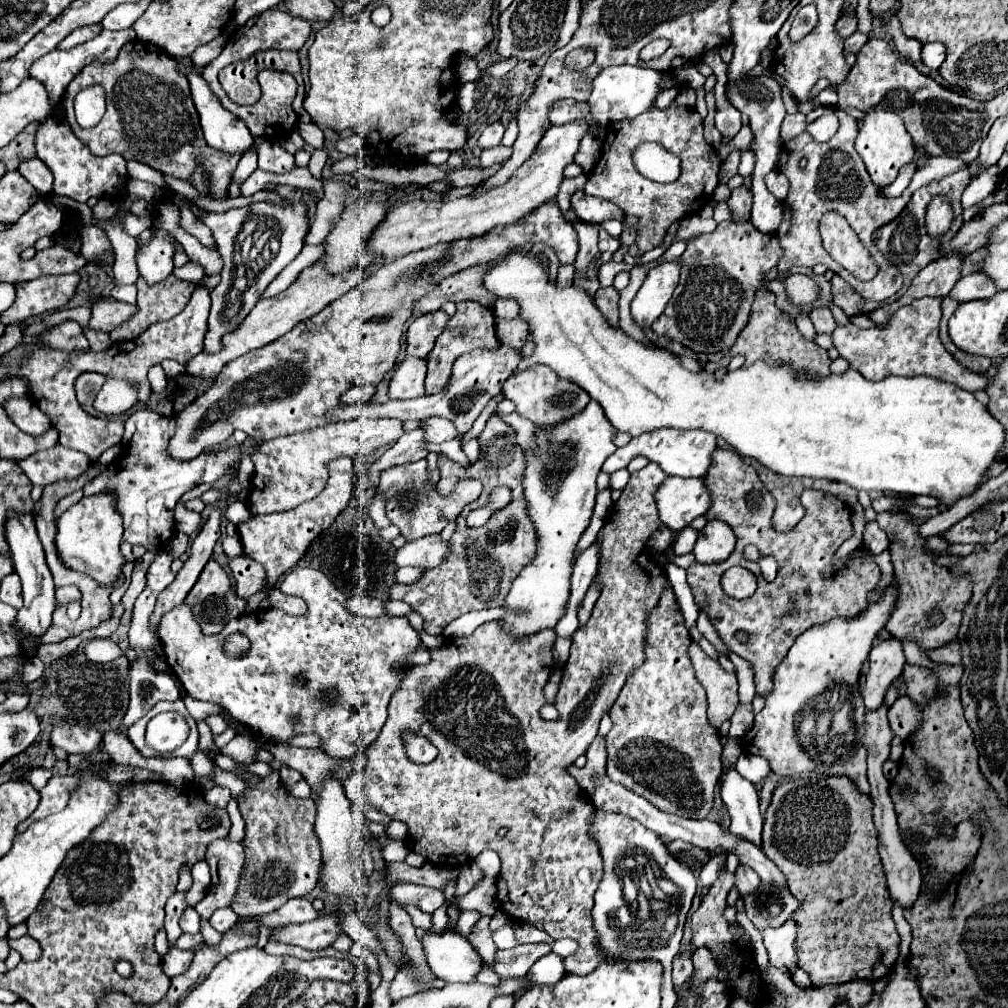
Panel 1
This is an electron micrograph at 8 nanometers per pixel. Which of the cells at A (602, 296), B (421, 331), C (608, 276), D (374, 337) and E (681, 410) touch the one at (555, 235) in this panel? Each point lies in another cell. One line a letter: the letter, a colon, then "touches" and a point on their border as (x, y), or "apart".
A: apart
B: apart
C: apart
D: touches (443, 259)
E: touches (505, 253)

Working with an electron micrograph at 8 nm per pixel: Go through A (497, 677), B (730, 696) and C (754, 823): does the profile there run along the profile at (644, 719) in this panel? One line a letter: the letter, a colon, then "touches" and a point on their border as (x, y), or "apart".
A: touches (642, 647)
B: touches (702, 687)
C: touches (720, 778)

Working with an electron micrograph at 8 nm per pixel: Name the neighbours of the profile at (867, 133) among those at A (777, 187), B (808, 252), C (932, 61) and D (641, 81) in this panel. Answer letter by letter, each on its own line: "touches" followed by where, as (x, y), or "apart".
A: apart
B: touches (863, 159)
C: apart
D: apart

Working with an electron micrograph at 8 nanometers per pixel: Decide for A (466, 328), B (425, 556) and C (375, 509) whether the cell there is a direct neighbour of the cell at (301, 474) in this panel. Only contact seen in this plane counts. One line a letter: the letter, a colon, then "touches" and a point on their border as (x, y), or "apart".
A: apart
B: apart
C: apart

